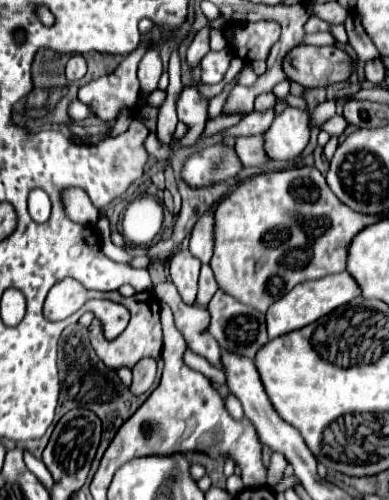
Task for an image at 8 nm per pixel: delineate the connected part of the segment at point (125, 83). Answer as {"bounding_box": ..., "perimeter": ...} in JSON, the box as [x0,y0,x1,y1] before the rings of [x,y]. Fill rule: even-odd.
{"bounding_box":[78,43,148,121],"perimeter":[[[140,43],[110,75],[104,75],[88,85],[80,87],[78,99],[88,105],[100,119],[114,121],[122,109],[136,109],[140,99],[140,85],[136,79],[136,67],[148,45]]]}

